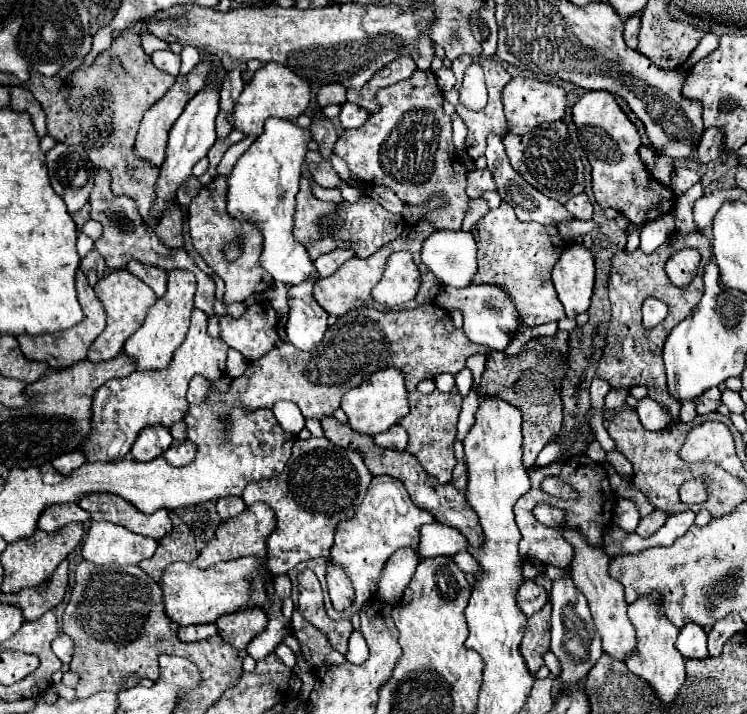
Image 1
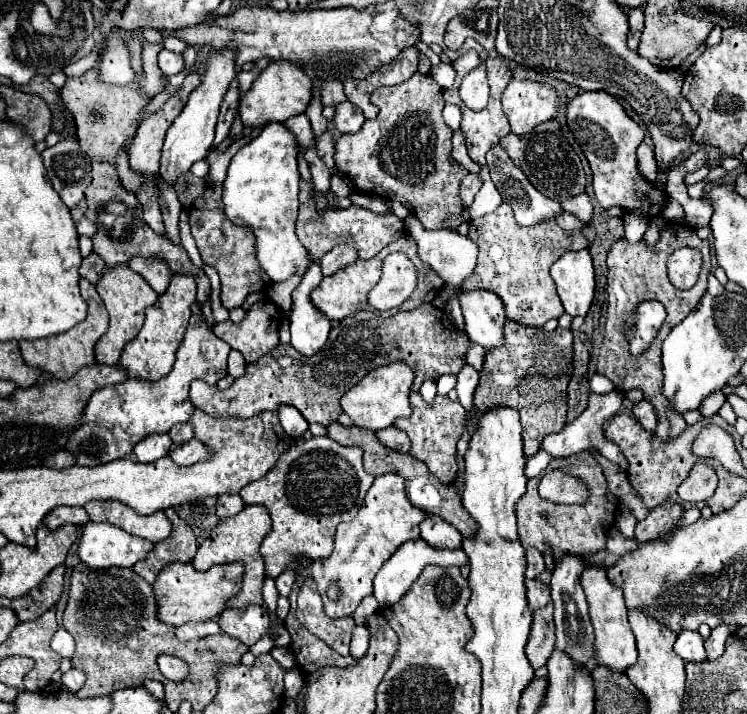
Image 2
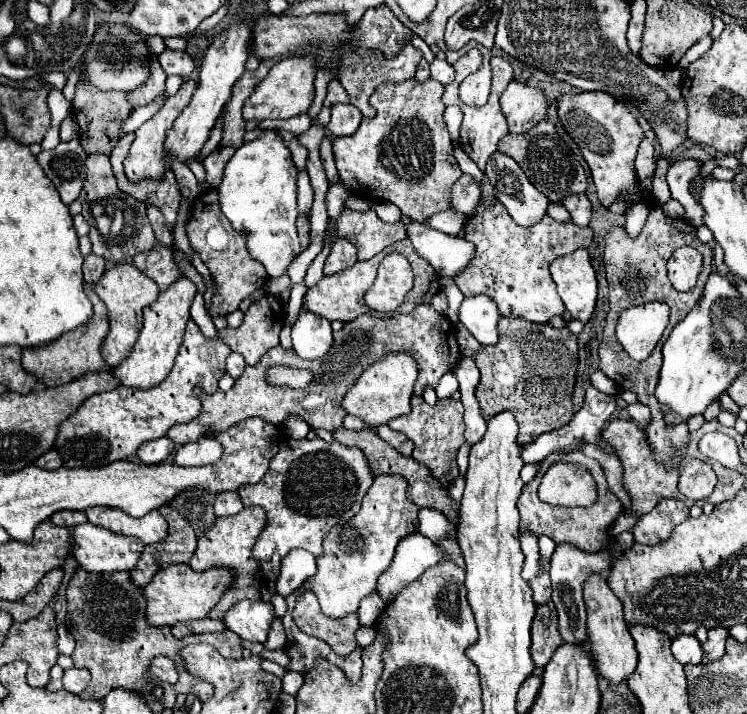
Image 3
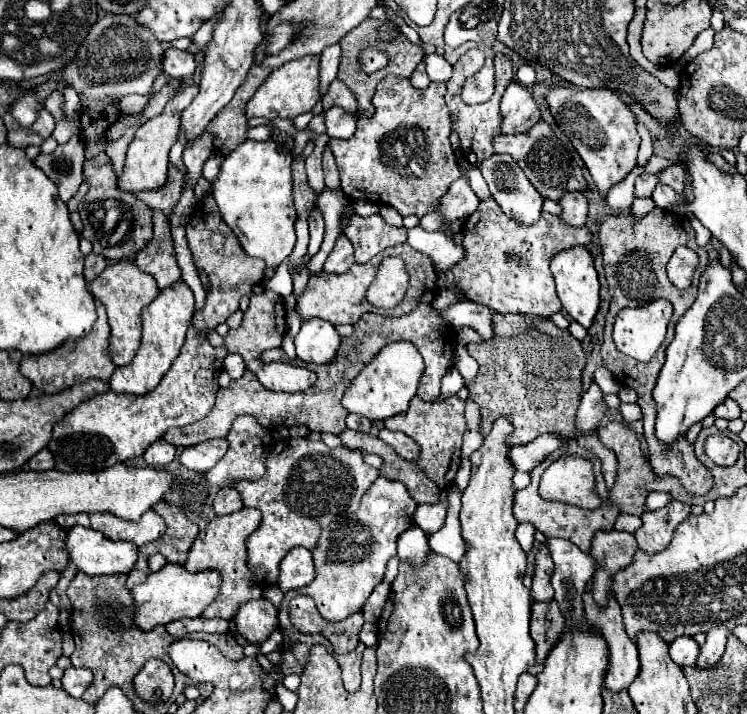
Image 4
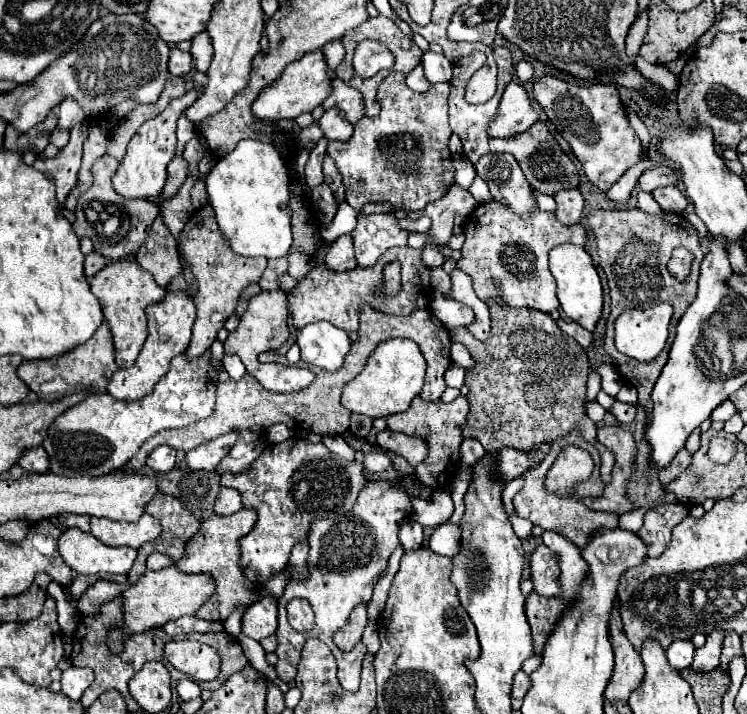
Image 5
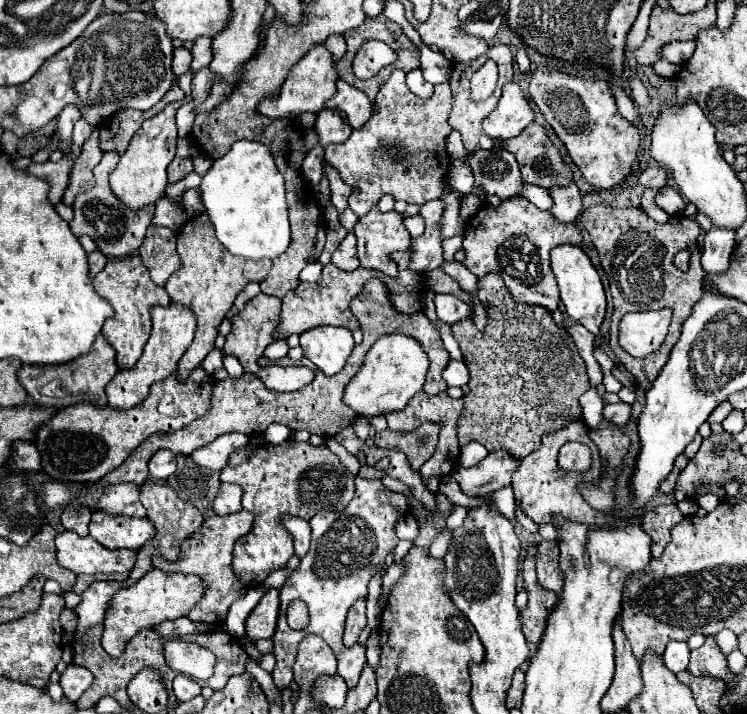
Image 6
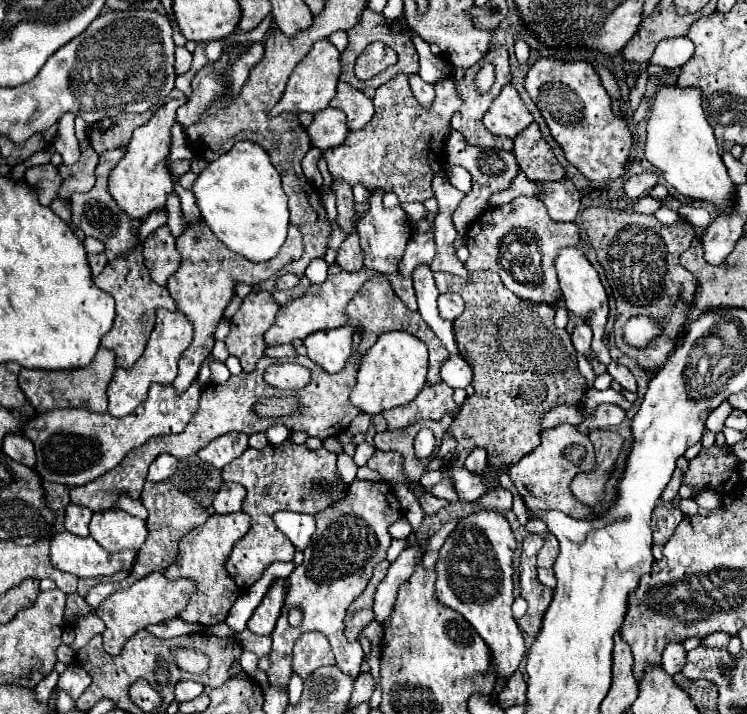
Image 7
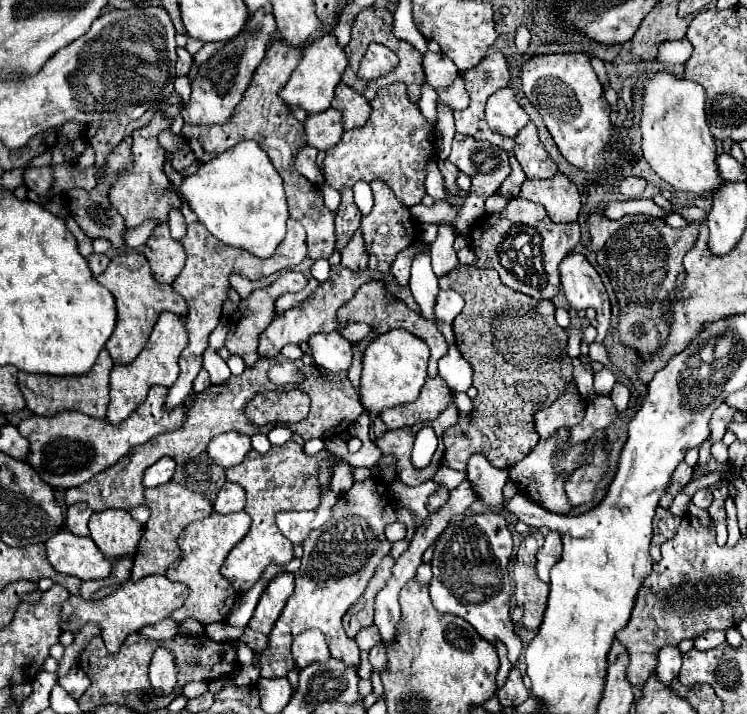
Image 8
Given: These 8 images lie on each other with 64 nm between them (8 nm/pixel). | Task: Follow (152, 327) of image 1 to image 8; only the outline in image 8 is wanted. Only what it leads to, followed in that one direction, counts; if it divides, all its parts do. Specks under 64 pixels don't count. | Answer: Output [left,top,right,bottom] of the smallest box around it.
[106,312,188,424]

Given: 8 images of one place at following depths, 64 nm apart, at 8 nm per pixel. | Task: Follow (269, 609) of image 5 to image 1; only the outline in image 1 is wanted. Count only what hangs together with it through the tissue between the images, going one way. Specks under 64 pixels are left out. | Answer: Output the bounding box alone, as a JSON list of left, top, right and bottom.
[216,608,268,648]

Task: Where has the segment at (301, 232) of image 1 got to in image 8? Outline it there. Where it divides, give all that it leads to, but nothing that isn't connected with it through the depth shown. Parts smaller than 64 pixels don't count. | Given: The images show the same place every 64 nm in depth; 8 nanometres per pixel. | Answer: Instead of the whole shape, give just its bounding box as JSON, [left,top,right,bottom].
[360,180,418,274]

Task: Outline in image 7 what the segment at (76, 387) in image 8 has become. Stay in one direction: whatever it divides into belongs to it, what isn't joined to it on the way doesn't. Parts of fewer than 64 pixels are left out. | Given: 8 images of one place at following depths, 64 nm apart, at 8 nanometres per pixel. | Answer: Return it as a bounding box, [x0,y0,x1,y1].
[18,346,116,414]

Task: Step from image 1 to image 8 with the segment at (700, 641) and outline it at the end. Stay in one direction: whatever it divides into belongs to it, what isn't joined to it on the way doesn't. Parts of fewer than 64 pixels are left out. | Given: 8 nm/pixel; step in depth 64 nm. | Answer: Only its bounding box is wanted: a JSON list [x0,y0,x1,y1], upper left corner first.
[654,646,682,686]

